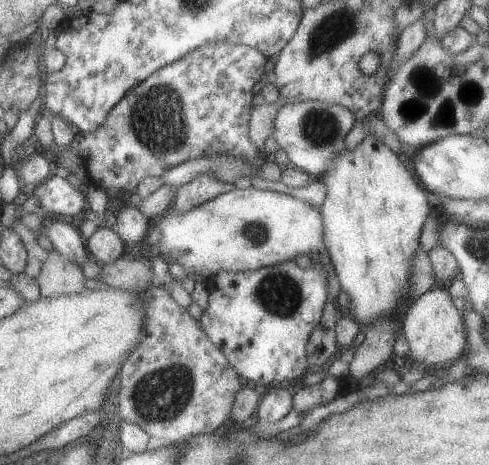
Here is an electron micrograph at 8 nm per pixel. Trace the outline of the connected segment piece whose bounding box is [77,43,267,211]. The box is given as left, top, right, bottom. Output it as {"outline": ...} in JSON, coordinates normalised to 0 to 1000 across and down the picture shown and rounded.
{"outline":[[[421,92],[407,105],[382,114],[376,123],[362,127],[350,138],[337,140],[335,144],[323,146],[313,153],[297,172],[290,172],[280,185],[266,189],[247,209],[247,215],[227,232],[221,241],[219,254],[211,269],[190,280],[190,284],[172,286],[166,301],[160,305],[157,327],[166,348],[170,348],[170,361],[178,376],[178,387],[190,400],[200,400],[217,417],[217,449],[233,454],[239,441],[260,439],[249,432],[249,417],[276,417],[280,398],[286,387],[297,381],[321,381],[331,374],[333,368],[360,359],[364,353],[405,342],[407,338],[427,333],[472,333],[485,342],[503,342],[505,346],[517,346],[519,342],[538,340],[536,329],[515,308],[511,292],[507,290],[507,262],[511,256],[511,241],[515,239],[517,217],[517,185],[526,181],[526,174],[536,172],[540,166],[538,142],[542,142],[542,125],[534,112],[524,103],[507,101],[505,97],[476,97],[468,92]]]}

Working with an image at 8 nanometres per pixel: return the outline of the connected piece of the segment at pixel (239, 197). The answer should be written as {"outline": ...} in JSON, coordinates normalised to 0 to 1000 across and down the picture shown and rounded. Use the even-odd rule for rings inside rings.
{"outline":[[[517,402],[499,409],[476,404],[389,447],[374,460],[346,447],[333,465],[335,469],[317,486],[329,503],[323,520],[325,546],[342,563],[354,561],[378,581],[395,581],[409,598],[438,591],[448,583],[519,583],[581,561],[601,561],[607,548],[634,555],[632,548],[640,542],[654,548],[665,538],[652,443],[642,445],[620,428],[564,411],[540,411]]]}

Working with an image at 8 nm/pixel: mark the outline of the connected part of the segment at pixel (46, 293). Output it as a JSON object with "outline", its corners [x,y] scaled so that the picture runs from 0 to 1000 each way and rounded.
{"outline":[[[98,542],[96,557],[86,566],[82,587],[72,598],[82,619],[84,639],[141,637],[178,628],[162,570],[129,555],[129,548]]]}

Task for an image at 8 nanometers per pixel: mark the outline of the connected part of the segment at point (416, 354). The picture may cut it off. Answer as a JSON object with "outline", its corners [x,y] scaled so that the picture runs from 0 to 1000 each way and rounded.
{"outline":[[[890,613],[859,632],[826,675],[820,714],[832,733],[832,768],[849,778],[865,778],[885,791],[914,791],[949,770],[953,753],[953,710],[949,688],[922,649],[914,619]]]}

